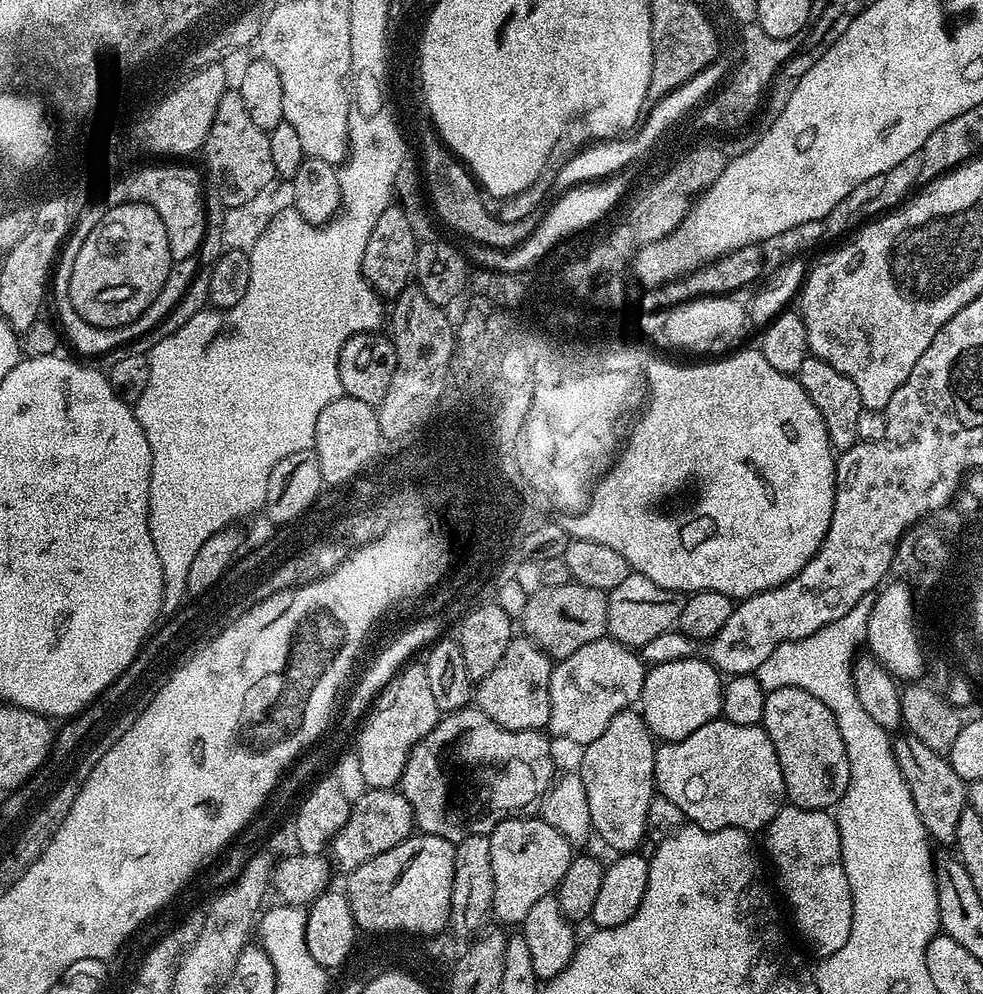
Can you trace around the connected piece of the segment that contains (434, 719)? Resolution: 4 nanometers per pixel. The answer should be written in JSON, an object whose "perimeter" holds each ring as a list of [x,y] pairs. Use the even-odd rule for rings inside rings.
{"perimeter":[[[412,662],[407,666],[403,667],[399,673],[393,678],[393,680],[381,690],[379,696],[375,700],[375,703],[371,706],[371,711],[364,716],[362,723],[359,725],[358,733],[360,737],[357,738],[356,744],[354,744],[354,750],[358,754],[358,762],[362,762],[362,778],[364,779],[365,785],[368,788],[390,788],[395,789],[400,783],[402,776],[402,770],[406,766],[406,762],[410,758],[412,753],[412,747],[417,744],[422,738],[426,738],[426,734],[430,734],[430,730],[434,730],[434,726],[439,722],[442,713],[438,710],[438,702],[434,702],[434,693],[430,690],[430,682],[426,678],[426,670],[424,669],[423,663]]]}

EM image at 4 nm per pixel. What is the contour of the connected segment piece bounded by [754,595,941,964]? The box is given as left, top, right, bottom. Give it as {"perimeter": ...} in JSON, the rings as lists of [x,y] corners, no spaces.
{"perimeter":[[[871,595],[858,598],[854,610],[842,614],[842,618],[822,626],[806,638],[779,644],[754,675],[766,690],[794,686],[814,694],[814,698],[826,702],[830,714],[834,714],[838,722],[838,734],[842,734],[846,758],[850,758],[850,786],[846,786],[846,794],[842,794],[834,815],[842,846],[842,866],[846,870],[846,882],[850,882],[852,928],[856,936],[868,936],[868,940],[864,940],[864,948],[868,948],[868,944],[876,944],[876,948],[880,948],[880,952],[868,952],[868,956],[880,964],[880,960],[888,960],[888,952],[908,952],[908,948],[920,948],[920,960],[926,960],[926,946],[930,946],[932,939],[941,931],[941,926],[936,875],[932,869],[934,851],[928,831],[896,761],[889,729],[883,728],[874,722],[874,718],[870,718],[870,714],[866,714],[866,706],[858,702],[858,690],[854,690],[852,665],[858,655],[856,647],[859,644],[861,647],[868,634],[872,602]]]}

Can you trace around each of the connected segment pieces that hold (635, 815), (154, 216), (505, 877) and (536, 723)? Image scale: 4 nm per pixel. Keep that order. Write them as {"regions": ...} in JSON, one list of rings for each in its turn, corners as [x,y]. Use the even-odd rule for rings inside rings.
{"regions":[[[[625,710],[614,714],[614,718],[610,718],[610,726],[606,726],[606,730],[602,730],[602,734],[598,734],[598,738],[594,738],[594,742],[583,745],[580,756],[580,768],[578,767],[578,775],[582,778],[582,786],[586,786],[586,802],[590,802],[590,822],[592,823],[592,831],[598,837],[601,836],[610,847],[613,848],[613,853],[623,854],[626,852],[635,852],[641,846],[640,839],[646,836],[648,832],[648,810],[652,801],[654,792],[654,758],[658,744],[654,739],[650,729],[646,726],[643,716],[636,710]]],[[[123,204],[108,210],[98,226],[90,230],[86,242],[76,249],[74,266],[68,275],[68,297],[74,302],[74,310],[82,314],[86,322],[99,328],[121,327],[134,322],[150,302],[154,302],[170,274],[173,263],[166,238],[166,226],[158,218],[158,210],[145,204]]],[[[518,815],[504,820],[501,824],[496,824],[494,830],[487,835],[490,842],[490,867],[494,869],[491,915],[497,916],[504,924],[516,926],[523,925],[526,914],[530,914],[530,909],[534,907],[534,902],[538,902],[538,898],[551,896],[560,887],[574,855],[574,845],[561,832],[554,830],[554,826],[550,826],[542,818],[524,819],[528,818]]],[[[512,639],[498,666],[494,666],[494,670],[490,670],[490,674],[479,681],[474,692],[475,707],[481,708],[490,719],[498,722],[498,726],[515,732],[547,729],[550,714],[550,674],[553,667],[552,657],[544,653],[533,640]]]]}

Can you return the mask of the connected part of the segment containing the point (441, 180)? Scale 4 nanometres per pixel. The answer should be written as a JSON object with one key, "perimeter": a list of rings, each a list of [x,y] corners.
{"perimeter":[[[430,144],[427,147],[427,169],[428,180],[431,185],[426,189],[426,196],[432,199],[432,208],[440,215],[440,220],[448,228],[453,228],[460,236],[465,236],[465,241],[473,244],[484,244],[488,248],[503,248],[505,250],[516,248],[526,238],[530,238],[530,234],[534,234],[534,230],[539,226],[541,221],[541,213],[539,211],[532,212],[522,218],[521,221],[516,222],[502,222],[500,221],[495,211],[491,207],[484,205],[485,197],[482,195],[481,189],[478,187],[472,173],[464,175],[460,168],[453,164],[448,156],[444,155],[444,146],[440,144]]]}

